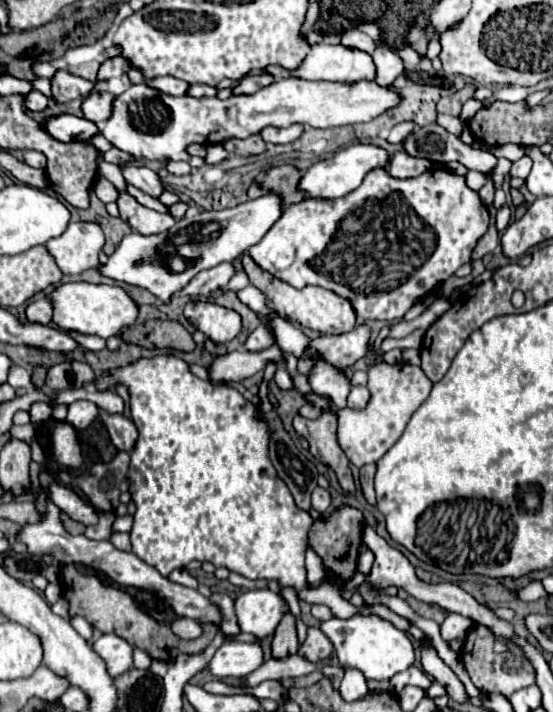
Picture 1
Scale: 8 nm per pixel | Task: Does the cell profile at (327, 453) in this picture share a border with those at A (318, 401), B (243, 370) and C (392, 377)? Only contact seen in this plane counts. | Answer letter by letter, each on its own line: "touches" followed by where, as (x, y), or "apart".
A: touches (330, 413)
B: apart
C: touches (338, 443)

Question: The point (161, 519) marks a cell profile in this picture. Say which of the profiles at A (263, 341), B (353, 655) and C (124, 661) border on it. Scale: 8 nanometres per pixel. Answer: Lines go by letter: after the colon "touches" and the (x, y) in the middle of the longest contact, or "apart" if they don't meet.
A: apart
B: touches (379, 617)
C: apart

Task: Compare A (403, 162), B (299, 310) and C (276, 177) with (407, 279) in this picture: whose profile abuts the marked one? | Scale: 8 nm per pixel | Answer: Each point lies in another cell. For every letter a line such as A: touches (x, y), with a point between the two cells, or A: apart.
A: touches (408, 177)
B: touches (305, 286)
C: touches (295, 202)

